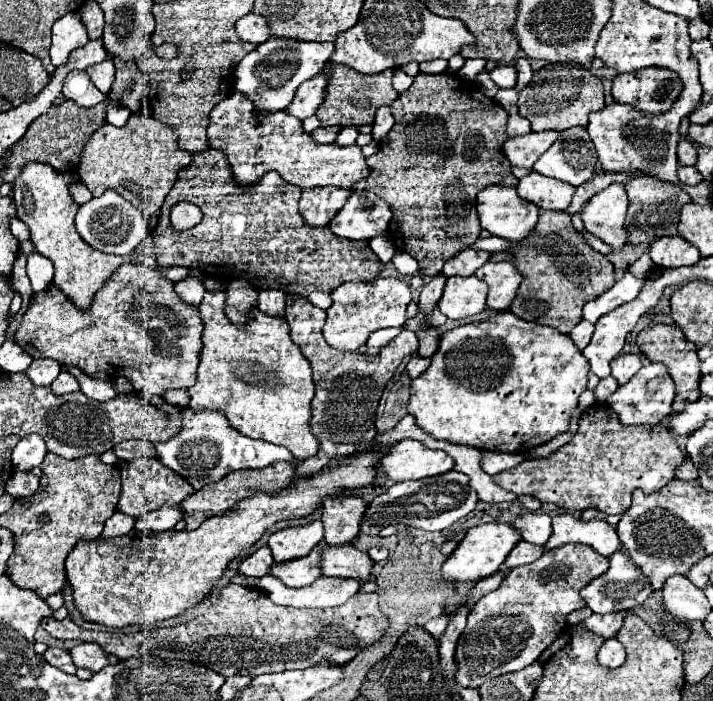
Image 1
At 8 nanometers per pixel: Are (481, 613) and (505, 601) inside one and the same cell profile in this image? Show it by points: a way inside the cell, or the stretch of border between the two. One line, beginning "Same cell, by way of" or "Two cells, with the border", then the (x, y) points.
Same cell, by way of (493, 607)

